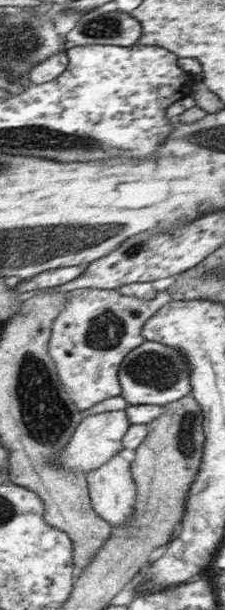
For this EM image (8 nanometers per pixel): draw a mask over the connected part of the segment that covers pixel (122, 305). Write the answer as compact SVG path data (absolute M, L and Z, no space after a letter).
M118 289L69 291L67 304L53 323L49 353L58 367L63 387L79 410L87 411L91 406L121 394L118 380L120 364L129 352L145 341L141 334L143 325L171 301L169 289L157 291L152 299L123 295Z

